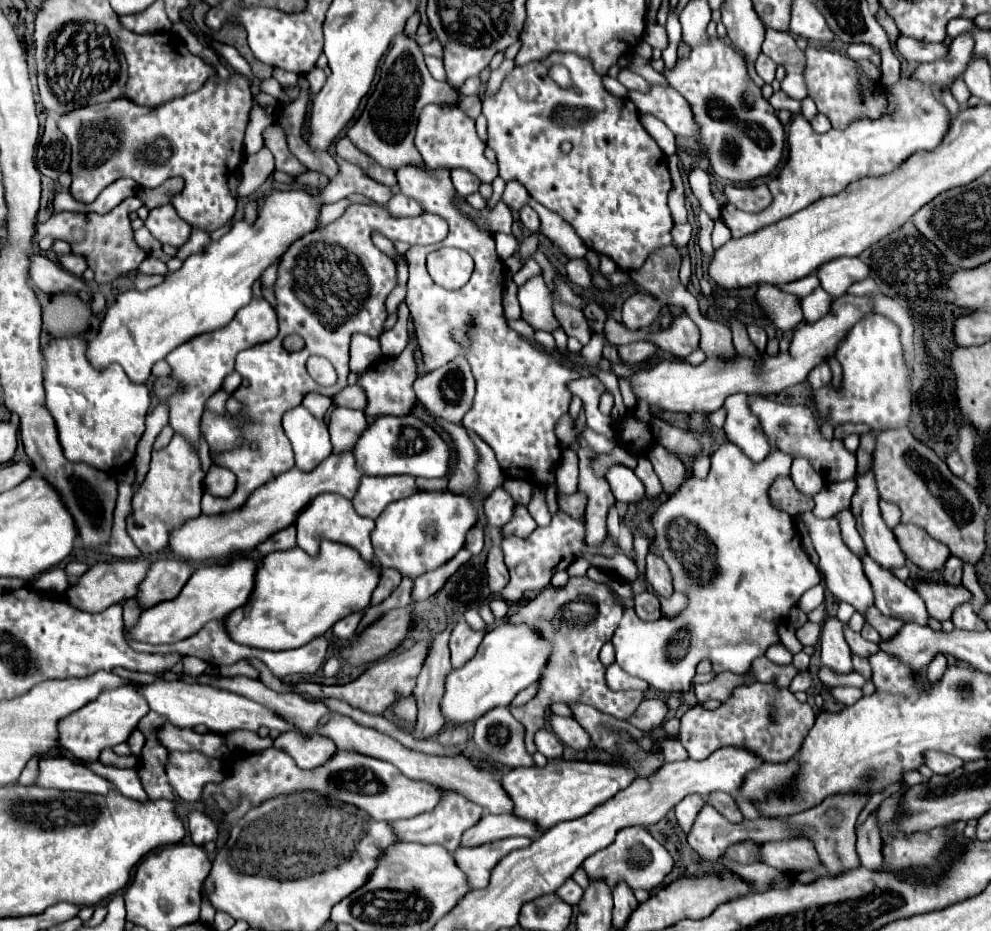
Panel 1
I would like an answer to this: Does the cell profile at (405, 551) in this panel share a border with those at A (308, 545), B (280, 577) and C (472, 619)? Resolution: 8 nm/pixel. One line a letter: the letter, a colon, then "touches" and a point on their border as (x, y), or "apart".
A: touches (371, 541)
B: touches (379, 562)
C: apart

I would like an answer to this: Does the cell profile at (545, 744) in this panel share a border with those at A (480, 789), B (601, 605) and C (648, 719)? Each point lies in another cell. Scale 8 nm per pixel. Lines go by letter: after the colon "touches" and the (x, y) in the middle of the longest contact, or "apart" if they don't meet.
A: apart
B: touches (533, 736)
C: apart

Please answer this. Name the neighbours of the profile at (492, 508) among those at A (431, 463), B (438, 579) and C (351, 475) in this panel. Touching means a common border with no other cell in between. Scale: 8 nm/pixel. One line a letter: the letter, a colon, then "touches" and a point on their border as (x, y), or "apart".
A: apart
B: apart
C: apart

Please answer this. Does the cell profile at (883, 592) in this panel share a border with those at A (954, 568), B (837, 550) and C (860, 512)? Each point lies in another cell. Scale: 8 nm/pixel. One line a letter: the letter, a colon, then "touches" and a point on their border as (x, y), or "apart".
A: apart
B: touches (868, 581)
C: touches (877, 562)

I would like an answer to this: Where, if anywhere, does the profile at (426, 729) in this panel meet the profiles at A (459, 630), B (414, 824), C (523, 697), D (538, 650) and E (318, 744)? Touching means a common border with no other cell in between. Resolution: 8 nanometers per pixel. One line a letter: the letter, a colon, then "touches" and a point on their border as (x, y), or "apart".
A: touches (449, 648)
B: apart
C: apart
D: touches (443, 695)
E: apart

